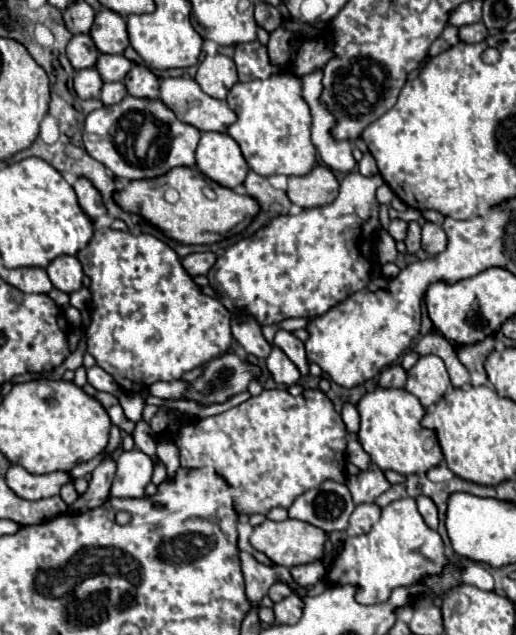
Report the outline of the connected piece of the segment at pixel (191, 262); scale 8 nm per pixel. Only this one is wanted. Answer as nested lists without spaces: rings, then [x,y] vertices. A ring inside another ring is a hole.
[[[193,252],[181,258],[181,264],[189,272],[189,276],[199,276],[199,274],[207,274],[209,268],[215,264],[215,260],[217,256],[213,252]]]

